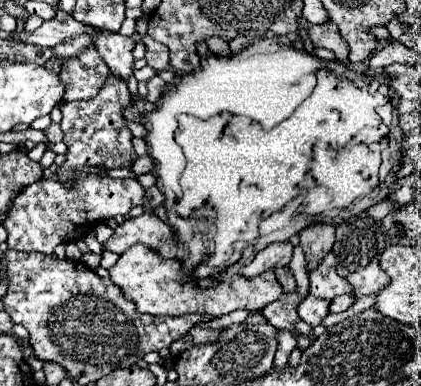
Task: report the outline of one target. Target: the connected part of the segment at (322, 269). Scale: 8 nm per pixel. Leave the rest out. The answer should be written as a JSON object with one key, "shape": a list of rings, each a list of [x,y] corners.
{"shape":[[[334,253],[326,255],[324,261],[308,273],[310,275],[310,295],[320,299],[334,299],[344,293],[352,293],[352,287],[346,279],[338,277],[336,273],[336,259]]]}

